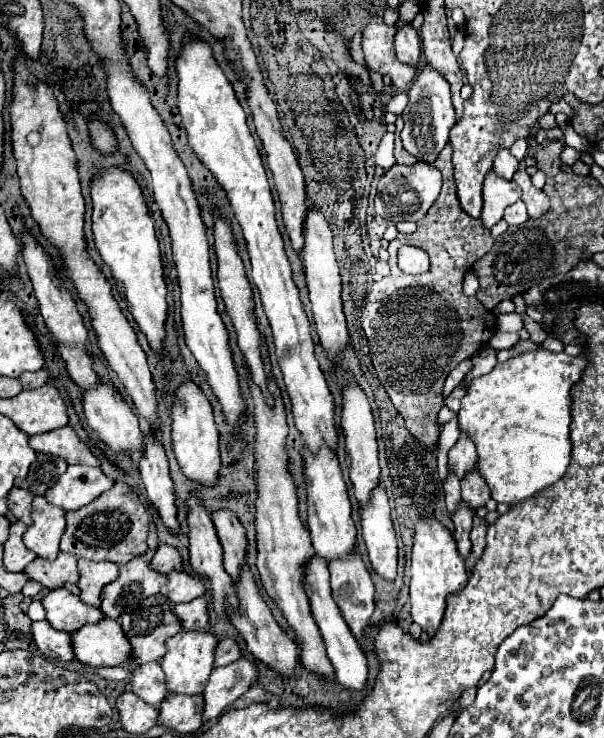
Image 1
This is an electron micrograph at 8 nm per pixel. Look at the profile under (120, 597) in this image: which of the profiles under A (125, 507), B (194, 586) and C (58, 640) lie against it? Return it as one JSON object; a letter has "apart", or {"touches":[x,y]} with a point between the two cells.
{"A":{"touches":[131,560]},"B":{"touches":[166,583]},"C":"apart"}

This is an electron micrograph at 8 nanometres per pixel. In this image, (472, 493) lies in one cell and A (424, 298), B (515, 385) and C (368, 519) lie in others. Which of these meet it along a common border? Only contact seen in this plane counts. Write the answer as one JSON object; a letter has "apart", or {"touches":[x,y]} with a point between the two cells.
{"A":"apart","B":{"touches":[485,481]},"C":"apart"}

